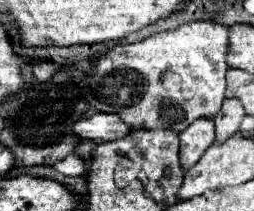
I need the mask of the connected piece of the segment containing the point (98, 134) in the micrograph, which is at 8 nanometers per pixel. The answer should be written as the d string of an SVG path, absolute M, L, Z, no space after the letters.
M94 113L88 119L78 119L74 123L74 135L90 141L112 141L130 133L130 127L118 119L118 115Z

